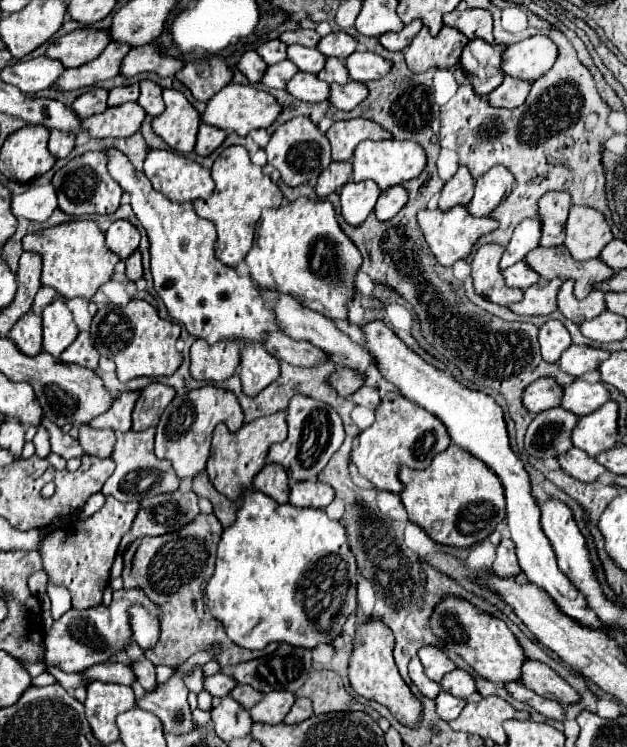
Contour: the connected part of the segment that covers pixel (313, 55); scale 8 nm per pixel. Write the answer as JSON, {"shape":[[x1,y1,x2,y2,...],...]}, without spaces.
{"shape":[[291,44,287,50,287,58,301,70,319,74,327,62,327,56,321,54,317,48,305,48,301,44]]}

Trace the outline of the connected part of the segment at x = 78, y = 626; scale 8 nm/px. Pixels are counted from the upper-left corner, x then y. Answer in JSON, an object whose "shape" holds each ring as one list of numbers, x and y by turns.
{"shape":[[139,588,115,590,111,606,99,604,99,606,93,606,87,610,71,608,59,620,55,620,53,626,45,632,45,646,47,646,45,662,71,674,71,672,89,670,93,664,107,662,111,656,125,652,125,648,129,646,129,642,133,638,129,608,133,608,137,604,143,606,153,618,159,618,159,614,161,614,159,606,155,602,151,602,145,596,145,592]]}

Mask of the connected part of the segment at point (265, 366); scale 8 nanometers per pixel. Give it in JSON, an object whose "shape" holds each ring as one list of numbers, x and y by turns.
{"shape":[[245,342,241,348,241,380,243,390,255,396,279,378,279,358,269,352,263,342]]}

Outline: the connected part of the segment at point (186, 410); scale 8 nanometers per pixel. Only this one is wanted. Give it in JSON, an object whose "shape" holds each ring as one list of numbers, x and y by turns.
{"shape":[[203,386,183,396,175,396,161,414,161,420,157,424,155,456,171,460,181,480,191,480,197,472,205,468,205,462,209,458,211,432,219,422,225,422,229,430,239,430,243,426,243,410,231,390]]}

